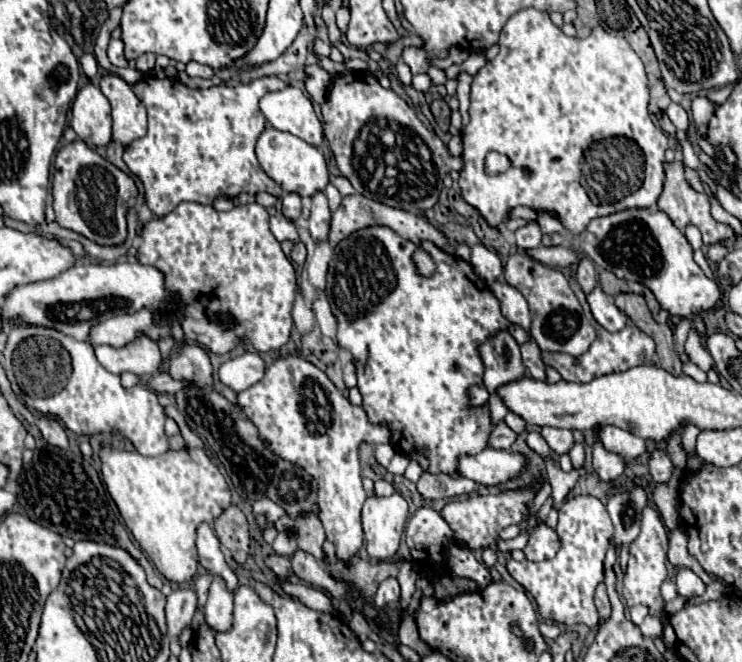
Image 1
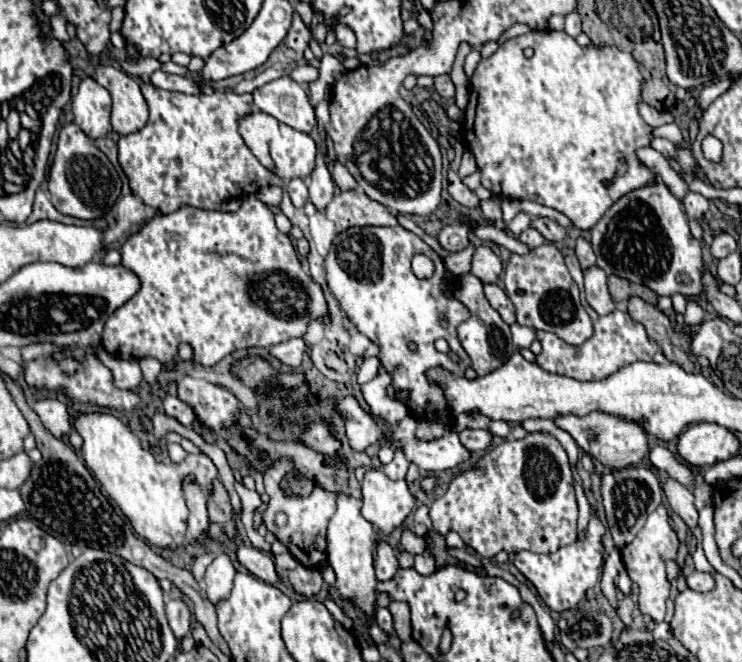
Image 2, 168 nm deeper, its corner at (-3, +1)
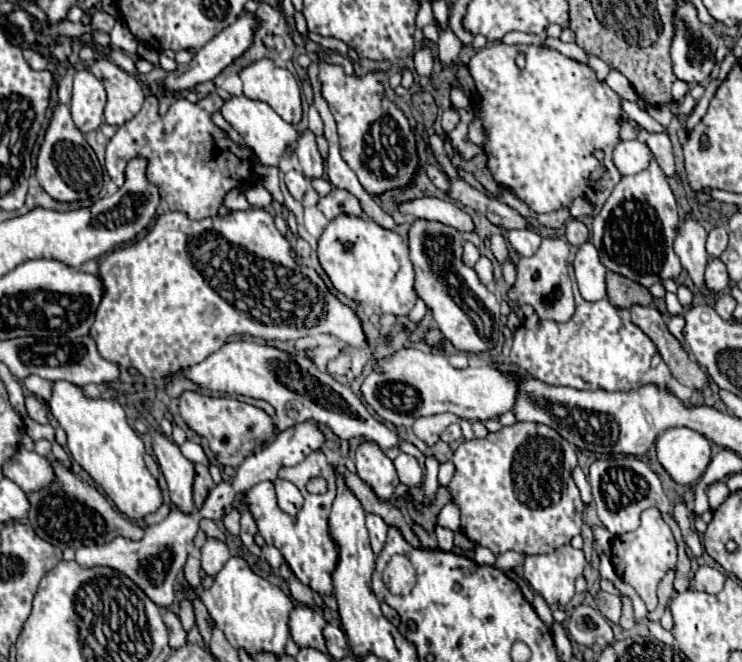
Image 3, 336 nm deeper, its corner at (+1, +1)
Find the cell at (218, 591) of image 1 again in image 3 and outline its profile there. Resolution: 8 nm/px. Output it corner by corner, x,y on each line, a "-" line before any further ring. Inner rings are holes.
209,538
201,548
201,568
205,574
215,576
217,570
221,570
221,566
231,558
229,548
225,542
217,540
217,538

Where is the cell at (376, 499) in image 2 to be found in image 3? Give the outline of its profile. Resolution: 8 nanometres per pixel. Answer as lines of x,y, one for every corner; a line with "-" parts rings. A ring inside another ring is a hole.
361,442
355,450
357,476
367,482
381,500
391,500
395,486
399,484
393,460
375,442

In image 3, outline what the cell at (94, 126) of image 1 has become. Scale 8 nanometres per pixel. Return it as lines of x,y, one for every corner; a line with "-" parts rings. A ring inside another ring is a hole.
79,70
73,78
71,94
71,116
75,126
83,134
97,130
103,124
103,108
105,108
103,84
89,70

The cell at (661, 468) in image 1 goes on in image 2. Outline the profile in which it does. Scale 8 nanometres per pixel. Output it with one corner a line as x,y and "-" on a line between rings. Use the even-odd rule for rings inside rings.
667,478
667,482
663,484
663,492
667,496
669,506
683,518
683,522
689,528
697,526
697,508
693,502
693,492
685,486
681,486
677,480

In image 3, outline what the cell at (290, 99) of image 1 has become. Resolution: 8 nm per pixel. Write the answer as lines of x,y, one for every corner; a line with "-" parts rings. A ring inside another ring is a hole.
261,58
239,72
243,94
267,102
285,122
301,120
301,98
295,76
287,68
279,68
269,58

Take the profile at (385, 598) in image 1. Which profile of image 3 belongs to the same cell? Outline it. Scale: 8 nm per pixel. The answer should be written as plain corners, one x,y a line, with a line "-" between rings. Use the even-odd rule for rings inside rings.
365,514
367,518
367,530
369,530
369,538
371,538
371,548
375,554
381,552
381,546
385,544
385,536
387,536
387,524
383,522
381,516
377,514

